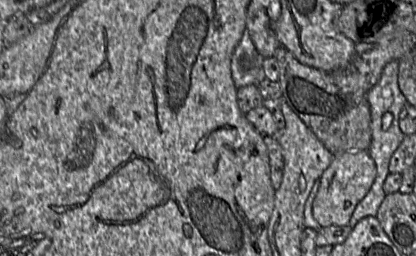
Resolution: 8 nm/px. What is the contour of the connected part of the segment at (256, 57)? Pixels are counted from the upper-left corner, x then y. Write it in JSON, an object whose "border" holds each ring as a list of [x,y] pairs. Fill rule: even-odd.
{"border":[[[245,30],[231,62],[232,78],[237,88],[250,84],[258,85],[265,80],[263,60],[264,57],[257,52],[248,31]]]}

